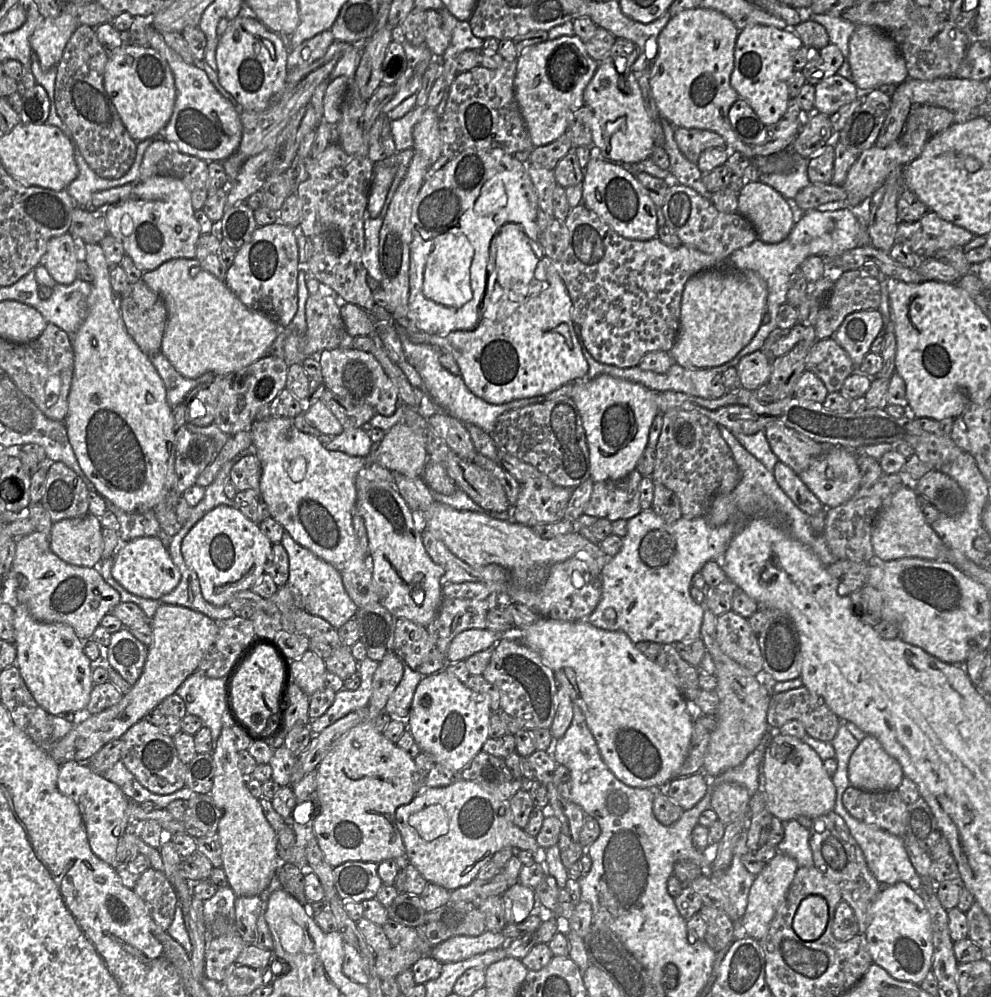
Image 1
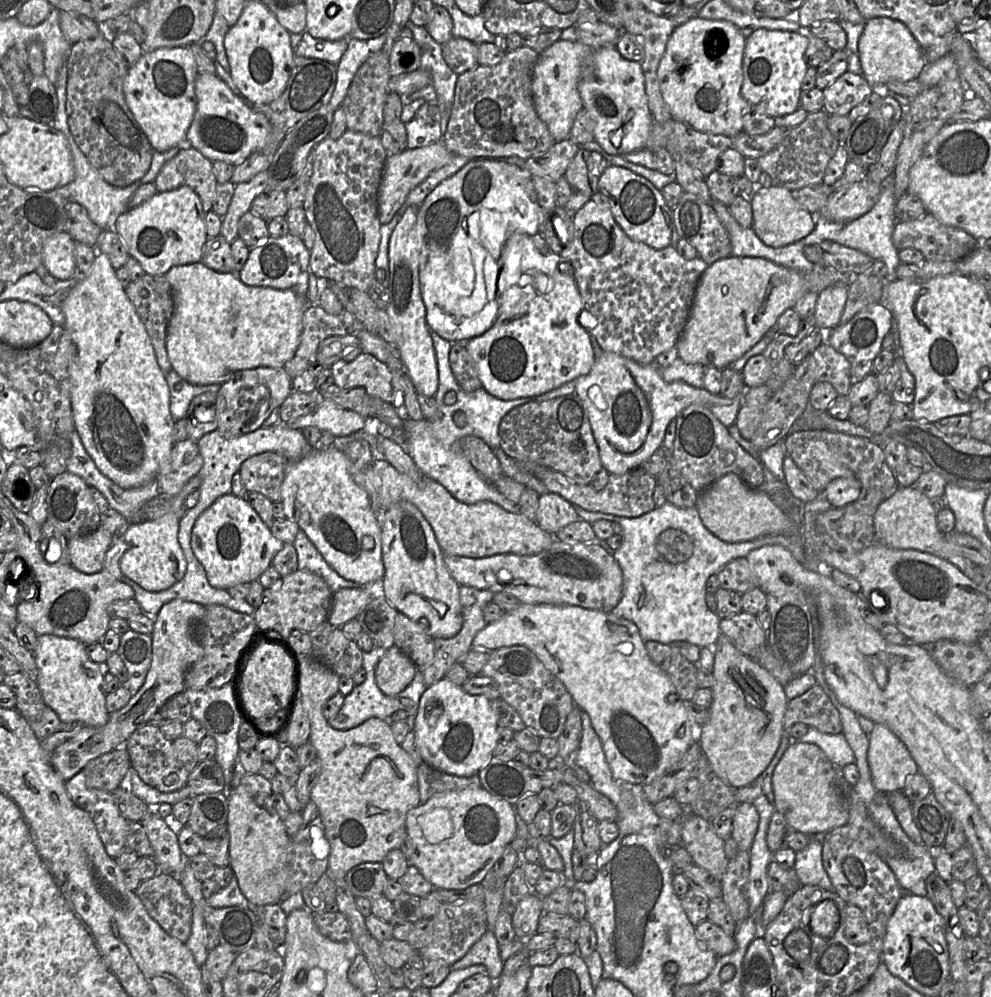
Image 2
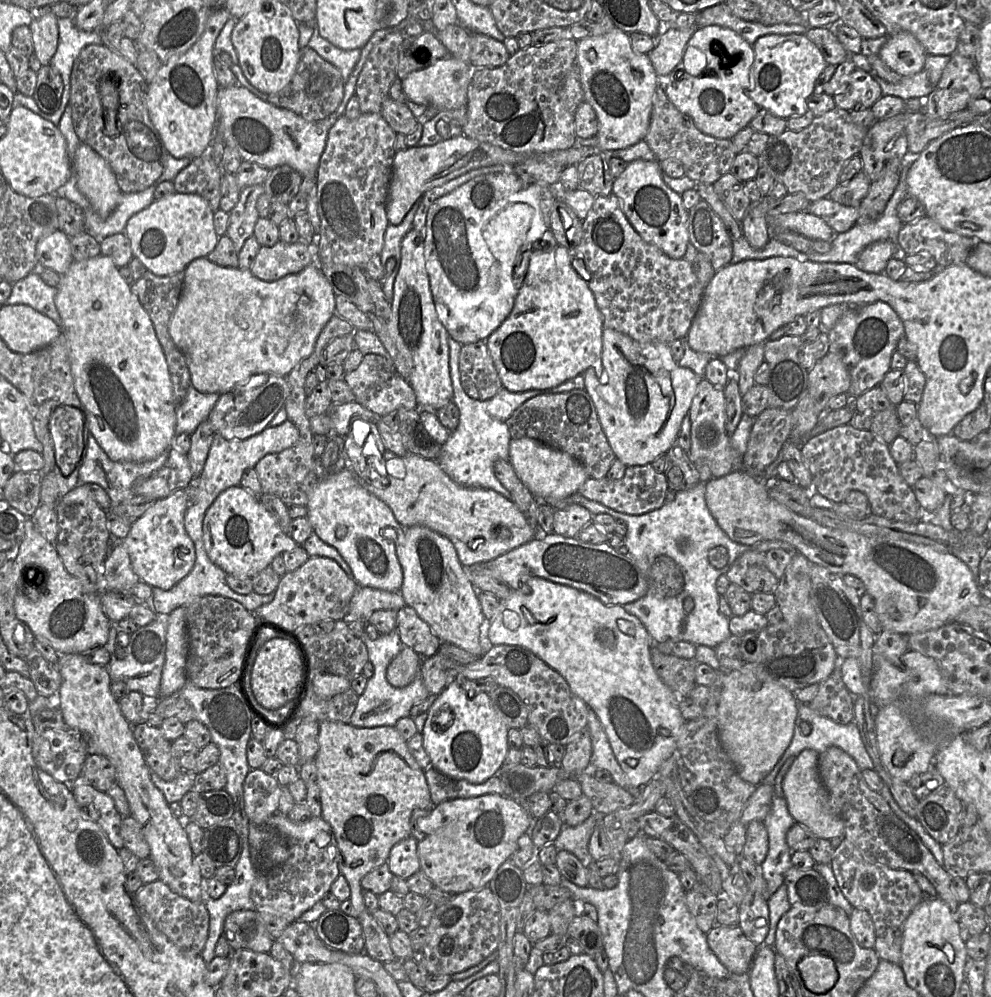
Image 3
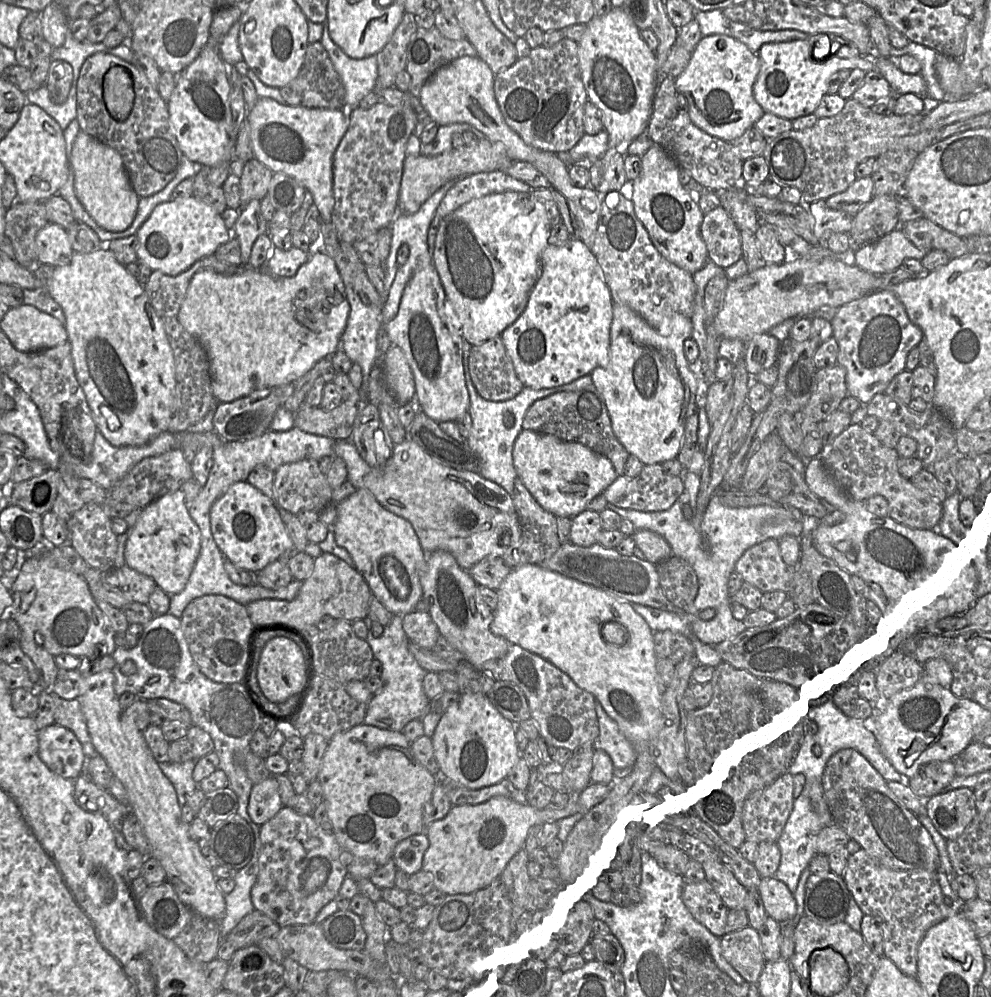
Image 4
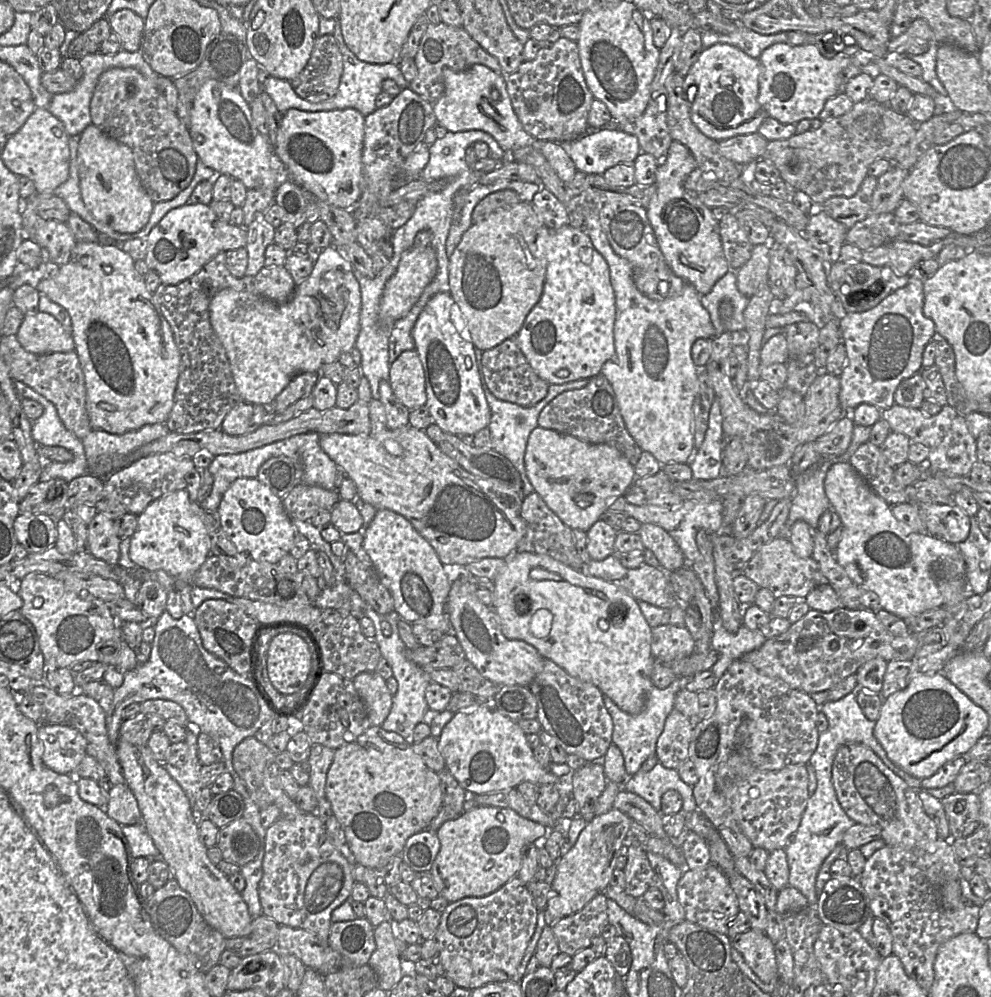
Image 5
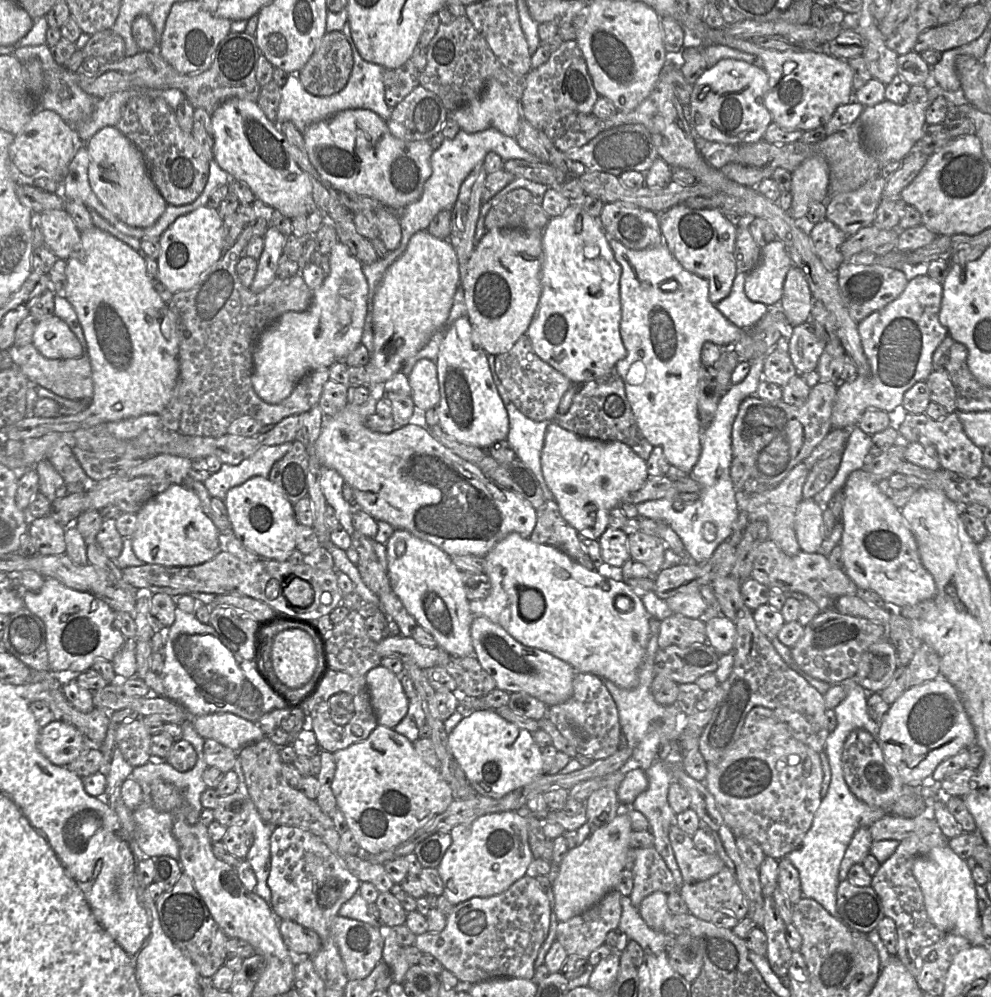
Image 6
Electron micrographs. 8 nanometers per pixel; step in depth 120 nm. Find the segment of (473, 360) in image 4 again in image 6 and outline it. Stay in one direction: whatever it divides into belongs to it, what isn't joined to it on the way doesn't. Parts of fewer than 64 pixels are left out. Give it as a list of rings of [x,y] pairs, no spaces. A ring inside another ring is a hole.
[[[526,334],[509,351],[495,355],[495,375],[517,408],[536,421],[554,421],[561,399],[573,384],[536,354]]]

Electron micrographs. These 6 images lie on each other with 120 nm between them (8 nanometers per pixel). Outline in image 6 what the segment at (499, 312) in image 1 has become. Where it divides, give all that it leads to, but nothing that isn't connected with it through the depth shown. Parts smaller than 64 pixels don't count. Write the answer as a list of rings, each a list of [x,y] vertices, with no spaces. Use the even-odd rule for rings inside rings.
[[[573,201],[561,216],[550,218],[543,231],[542,294],[526,335],[536,354],[574,384],[585,384],[604,376],[626,356],[620,334],[621,272],[599,217],[590,216],[577,201]]]

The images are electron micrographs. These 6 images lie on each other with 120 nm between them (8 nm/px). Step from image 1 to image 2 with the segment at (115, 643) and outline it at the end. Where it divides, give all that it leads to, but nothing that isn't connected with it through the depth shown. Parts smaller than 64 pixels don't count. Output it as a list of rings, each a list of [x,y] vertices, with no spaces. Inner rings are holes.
[[[131,629],[121,635],[119,648],[116,653],[122,659],[127,671],[127,681],[122,686],[127,686],[135,694],[144,684],[152,661],[152,633],[142,634]]]

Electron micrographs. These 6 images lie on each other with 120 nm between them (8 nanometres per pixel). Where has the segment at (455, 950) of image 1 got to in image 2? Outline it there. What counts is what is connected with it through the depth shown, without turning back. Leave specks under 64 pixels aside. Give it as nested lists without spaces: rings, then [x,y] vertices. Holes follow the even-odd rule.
[[[492,931],[485,934],[470,950],[453,965],[451,970],[464,969],[473,965],[484,965],[490,979],[498,979],[502,974],[503,961],[523,950],[524,942],[517,938],[505,946],[499,946]]]

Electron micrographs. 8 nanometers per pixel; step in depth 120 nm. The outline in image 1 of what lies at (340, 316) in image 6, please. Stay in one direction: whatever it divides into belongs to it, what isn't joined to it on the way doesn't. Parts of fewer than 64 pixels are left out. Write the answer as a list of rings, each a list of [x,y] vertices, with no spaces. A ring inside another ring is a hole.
[[[175,258],[143,273],[141,280],[159,294],[167,309],[161,352],[189,379],[206,373],[226,376],[270,353],[280,328],[267,315],[247,308],[225,282],[206,271],[196,258]]]

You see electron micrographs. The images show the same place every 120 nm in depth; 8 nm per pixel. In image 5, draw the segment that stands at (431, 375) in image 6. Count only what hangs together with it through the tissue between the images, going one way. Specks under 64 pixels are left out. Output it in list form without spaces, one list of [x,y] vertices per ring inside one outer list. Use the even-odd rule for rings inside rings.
[[[404,351],[391,363],[388,381],[395,396],[410,411],[425,406],[425,373],[417,351]]]

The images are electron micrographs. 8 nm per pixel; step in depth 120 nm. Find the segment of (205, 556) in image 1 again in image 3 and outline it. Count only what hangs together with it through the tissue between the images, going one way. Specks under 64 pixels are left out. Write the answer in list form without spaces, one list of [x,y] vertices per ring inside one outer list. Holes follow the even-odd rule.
[[[242,486],[223,491],[207,510],[203,520],[203,545],[210,560],[227,575],[252,578],[268,567],[277,555],[298,546],[277,525],[273,516]]]

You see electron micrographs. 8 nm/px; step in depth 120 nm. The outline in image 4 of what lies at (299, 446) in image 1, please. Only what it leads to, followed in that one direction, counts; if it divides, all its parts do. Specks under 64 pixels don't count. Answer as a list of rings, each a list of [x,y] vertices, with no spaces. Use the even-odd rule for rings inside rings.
[[[356,489],[349,497],[334,503],[337,518],[331,527],[336,543],[351,555],[374,598],[394,615],[405,615],[419,608],[422,598],[420,575],[427,553],[409,521],[383,507],[366,489]]]

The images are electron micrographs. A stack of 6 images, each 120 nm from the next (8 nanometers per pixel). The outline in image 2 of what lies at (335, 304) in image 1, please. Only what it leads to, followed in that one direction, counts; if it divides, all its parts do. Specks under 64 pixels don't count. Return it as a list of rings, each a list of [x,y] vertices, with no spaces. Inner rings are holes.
[[[311,305],[304,311],[302,325],[301,341],[297,351],[284,366],[291,379],[308,370],[316,361],[317,350],[322,341],[331,336],[356,334],[357,330],[362,328],[346,310],[333,315],[316,305]]]

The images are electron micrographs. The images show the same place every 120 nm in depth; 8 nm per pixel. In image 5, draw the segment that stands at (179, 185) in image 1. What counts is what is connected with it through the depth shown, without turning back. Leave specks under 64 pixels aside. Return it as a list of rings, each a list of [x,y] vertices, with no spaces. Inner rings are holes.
[[[195,203],[170,210],[147,236],[147,253],[144,258],[150,270],[155,271],[163,284],[175,285],[196,274],[206,263],[220,252],[245,248],[247,230],[244,225],[237,226],[223,221],[210,208],[209,204]]]

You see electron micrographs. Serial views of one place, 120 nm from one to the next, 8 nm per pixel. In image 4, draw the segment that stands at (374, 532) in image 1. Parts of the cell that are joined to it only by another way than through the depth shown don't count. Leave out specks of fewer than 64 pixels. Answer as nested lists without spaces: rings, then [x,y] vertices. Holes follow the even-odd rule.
[[[448,552],[427,553],[420,575],[422,598],[419,608],[426,610],[438,627],[440,634],[475,668],[504,656],[511,644],[490,631],[493,614],[482,600],[478,585],[468,571],[462,569]]]

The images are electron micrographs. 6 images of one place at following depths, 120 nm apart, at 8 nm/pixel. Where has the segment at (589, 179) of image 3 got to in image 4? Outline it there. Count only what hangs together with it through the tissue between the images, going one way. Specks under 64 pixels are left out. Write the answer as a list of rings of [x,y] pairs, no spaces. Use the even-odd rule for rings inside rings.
[[[609,147],[606,153],[588,166],[590,187],[598,193],[620,191],[629,187],[624,156],[616,147]]]

